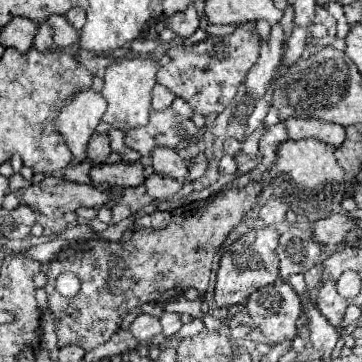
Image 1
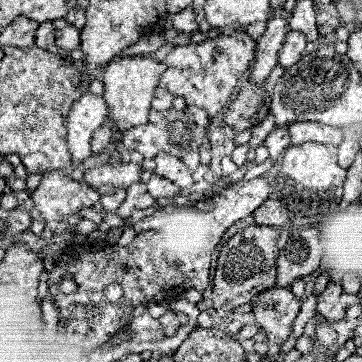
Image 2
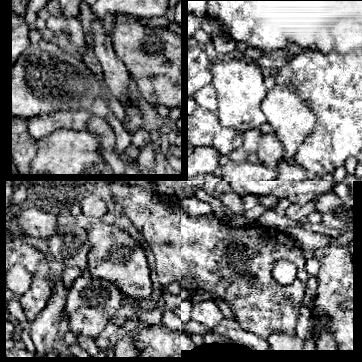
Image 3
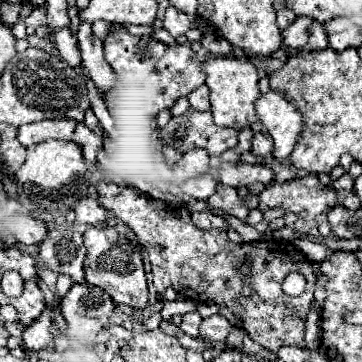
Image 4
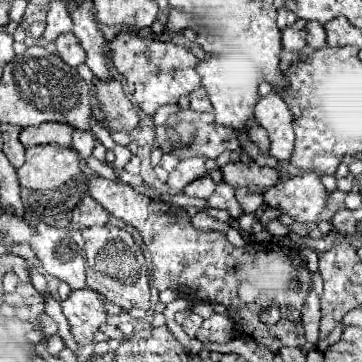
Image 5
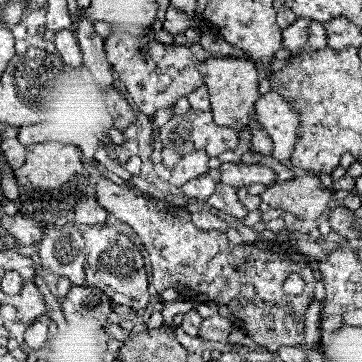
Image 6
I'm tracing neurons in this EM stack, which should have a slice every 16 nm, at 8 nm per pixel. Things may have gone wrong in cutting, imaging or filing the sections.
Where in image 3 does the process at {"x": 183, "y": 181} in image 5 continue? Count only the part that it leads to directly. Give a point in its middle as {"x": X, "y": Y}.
{"x": 203, "y": 162}

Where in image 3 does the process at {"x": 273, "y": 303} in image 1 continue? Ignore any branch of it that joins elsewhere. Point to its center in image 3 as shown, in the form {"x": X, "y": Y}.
{"x": 92, "y": 303}

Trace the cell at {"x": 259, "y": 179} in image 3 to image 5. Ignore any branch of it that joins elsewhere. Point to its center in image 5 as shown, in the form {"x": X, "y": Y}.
{"x": 238, "y": 175}

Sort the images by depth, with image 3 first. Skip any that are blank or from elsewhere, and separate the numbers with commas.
3, 1, 4, 6, 2, 5

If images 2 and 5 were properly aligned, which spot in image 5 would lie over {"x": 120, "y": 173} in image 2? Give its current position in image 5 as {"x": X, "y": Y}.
{"x": 241, "y": 173}

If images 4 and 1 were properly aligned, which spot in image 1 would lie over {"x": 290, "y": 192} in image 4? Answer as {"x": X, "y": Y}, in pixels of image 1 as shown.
{"x": 71, "y": 192}

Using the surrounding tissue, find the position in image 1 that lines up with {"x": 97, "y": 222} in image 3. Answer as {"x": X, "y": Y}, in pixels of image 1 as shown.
{"x": 269, "y": 228}

